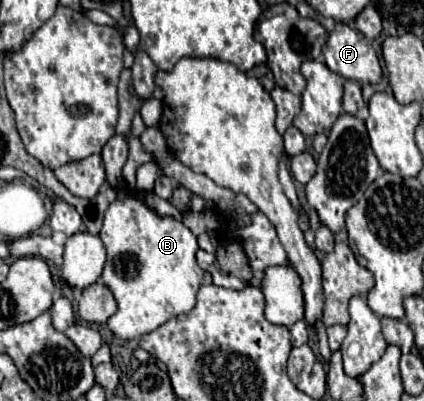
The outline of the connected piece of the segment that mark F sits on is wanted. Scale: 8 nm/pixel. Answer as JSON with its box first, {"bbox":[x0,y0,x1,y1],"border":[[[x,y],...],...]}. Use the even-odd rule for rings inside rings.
{"bbox":[325,23,383,83],"border":[[[337,23],[329,33],[325,63],[333,73],[359,83],[379,83],[383,77],[371,41],[345,23]]]}

